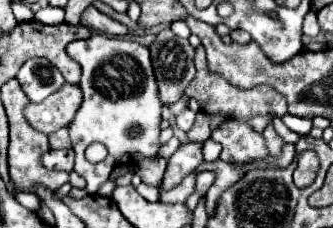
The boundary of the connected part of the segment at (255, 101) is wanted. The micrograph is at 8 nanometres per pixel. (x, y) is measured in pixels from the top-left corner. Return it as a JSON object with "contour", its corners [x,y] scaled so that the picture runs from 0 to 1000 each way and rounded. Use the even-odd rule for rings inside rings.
{"contour":[[[610,202],[592,211],[592,237],[586,237],[586,298],[592,298],[592,325],[580,342],[580,360],[562,377],[556,412],[568,430],[586,430],[604,465],[604,491],[616,500],[676,500],[676,509],[694,509],[694,518],[730,518],[736,535],[748,526],[754,553],[766,553],[766,570],[796,570],[790,579],[790,605],[802,623],[802,658],[832,684],[850,649],[850,614],[832,596],[832,579],[820,557],[814,526],[832,509],[832,518],[850,518],[862,500],[862,439],[838,404],[826,404],[814,377],[766,377],[754,395],[724,395],[712,377],[694,377],[676,342],[652,333],[652,325],[634,325],[622,307],[622,263],[616,263],[616,219]]]}

